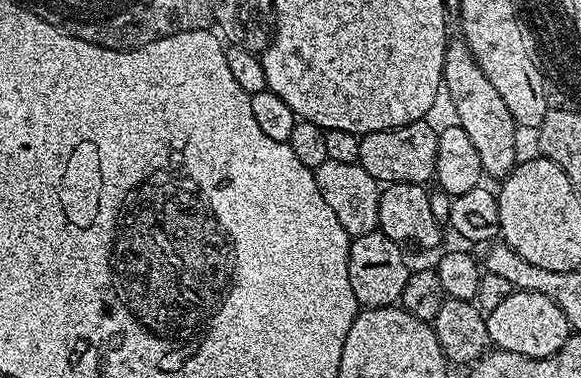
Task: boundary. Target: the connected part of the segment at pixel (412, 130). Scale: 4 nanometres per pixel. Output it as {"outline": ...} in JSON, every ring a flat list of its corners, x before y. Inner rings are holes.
{"outline":[[428,120,407,123,403,127,395,127,387,131,375,131,366,133,361,137,359,143,359,164,367,175,371,175,379,183,411,183,412,185,425,185,434,180,433,172,435,171,435,155,439,151,437,142,438,130,429,126]]}

